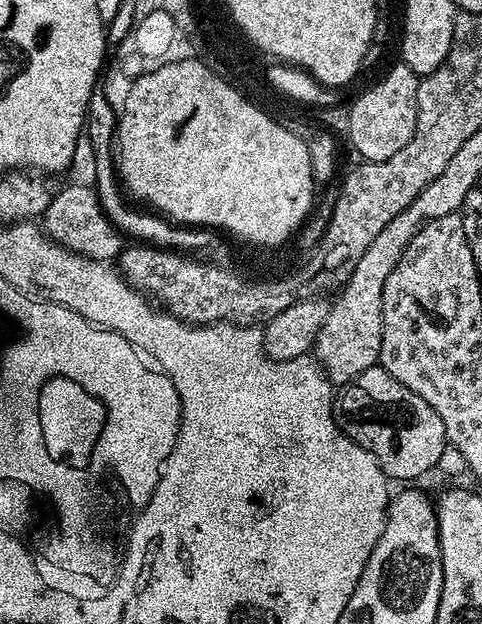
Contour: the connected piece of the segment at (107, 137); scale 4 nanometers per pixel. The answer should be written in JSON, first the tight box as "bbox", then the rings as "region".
{"bbox":[85,89,214,252],"region":[[[104,89],[93,90],[91,100],[88,102],[88,112],[85,117],[85,138],[91,146],[93,154],[93,170],[95,172],[94,187],[97,191],[97,199],[100,202],[101,210],[118,231],[124,237],[133,238],[131,240],[178,252],[197,252],[193,250],[206,250],[210,239],[214,233],[205,228],[178,226],[156,213],[141,209],[137,210],[128,206],[130,203],[123,195],[119,179],[116,175],[116,165],[114,160],[115,150],[115,126],[116,118],[113,108],[107,102]]]}

